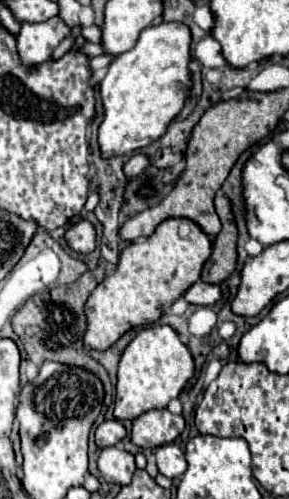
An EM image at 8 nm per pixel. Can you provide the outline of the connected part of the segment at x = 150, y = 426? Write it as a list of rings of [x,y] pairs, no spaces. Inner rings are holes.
[[[168,409],[146,411],[138,419],[134,419],[132,427],[132,443],[142,449],[160,447],[172,443],[184,431],[184,417],[174,415]]]

